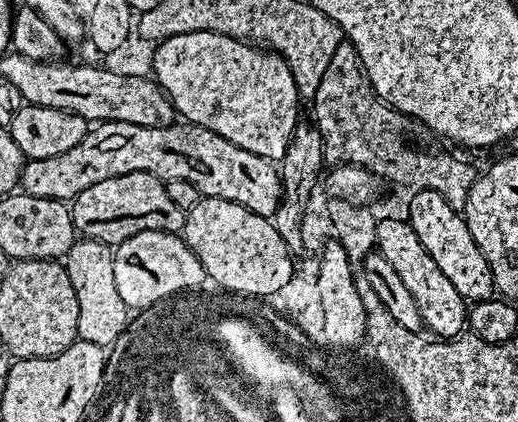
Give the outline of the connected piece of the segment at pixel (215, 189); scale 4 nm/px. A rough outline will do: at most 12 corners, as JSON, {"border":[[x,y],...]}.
{"border":[[98,122],[28,159],[19,186],[68,203],[111,176],[187,180],[268,219],[270,159],[194,122]]}

